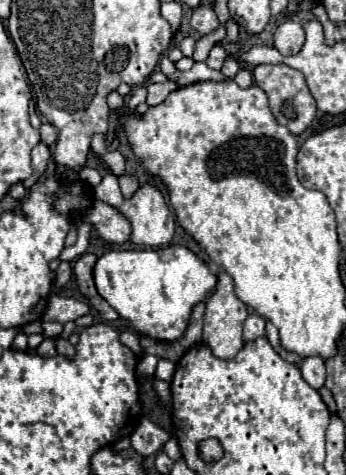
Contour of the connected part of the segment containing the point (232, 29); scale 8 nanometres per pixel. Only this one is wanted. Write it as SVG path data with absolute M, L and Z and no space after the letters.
M230 18L226 22L226 38L220 44L230 44L230 42L238 42L240 40L240 26L234 18Z

